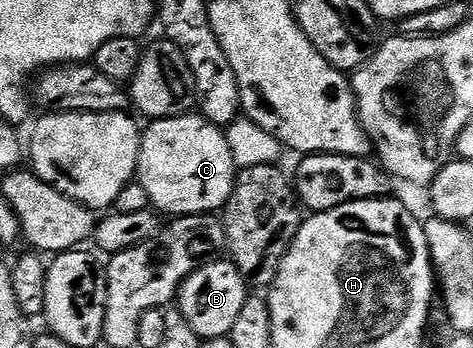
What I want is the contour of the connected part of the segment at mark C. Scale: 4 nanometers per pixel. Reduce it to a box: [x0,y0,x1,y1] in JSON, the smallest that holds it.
[137,113,237,217]

